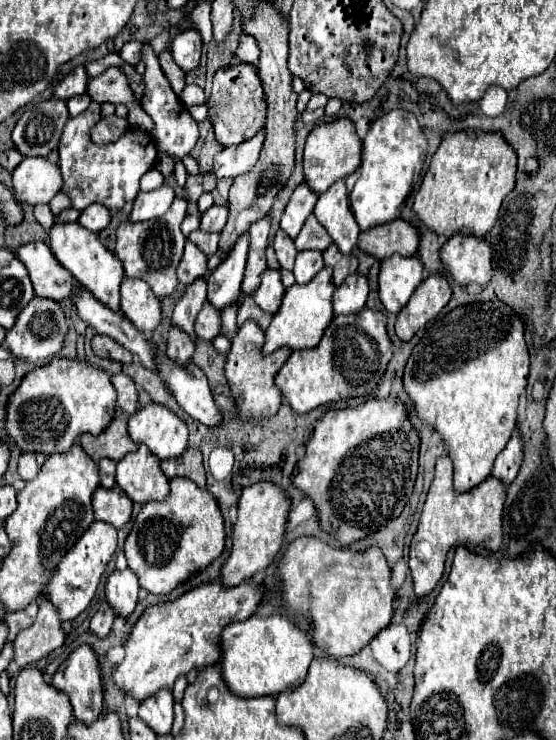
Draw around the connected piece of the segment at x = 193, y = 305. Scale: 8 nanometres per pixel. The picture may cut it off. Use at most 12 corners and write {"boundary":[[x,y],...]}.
{"boundary":[[198,279],[176,303],[172,325],[194,343],[194,321],[206,301],[206,279]]}

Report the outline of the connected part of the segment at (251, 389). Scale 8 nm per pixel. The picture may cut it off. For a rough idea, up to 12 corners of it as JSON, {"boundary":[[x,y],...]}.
{"boundary":[[246,321],[232,339],[226,379],[240,417],[272,417],[290,349],[262,355],[264,331]]}

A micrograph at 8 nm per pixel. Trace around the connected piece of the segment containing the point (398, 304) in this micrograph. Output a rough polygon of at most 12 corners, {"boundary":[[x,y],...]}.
{"boundary":[[392,255],[380,267],[380,301],[398,313],[424,281],[422,261]]}

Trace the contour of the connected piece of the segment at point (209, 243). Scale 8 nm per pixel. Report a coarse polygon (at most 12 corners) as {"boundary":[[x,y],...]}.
{"boundary":[[196,229],[188,239],[206,255],[216,253],[218,233]]}

